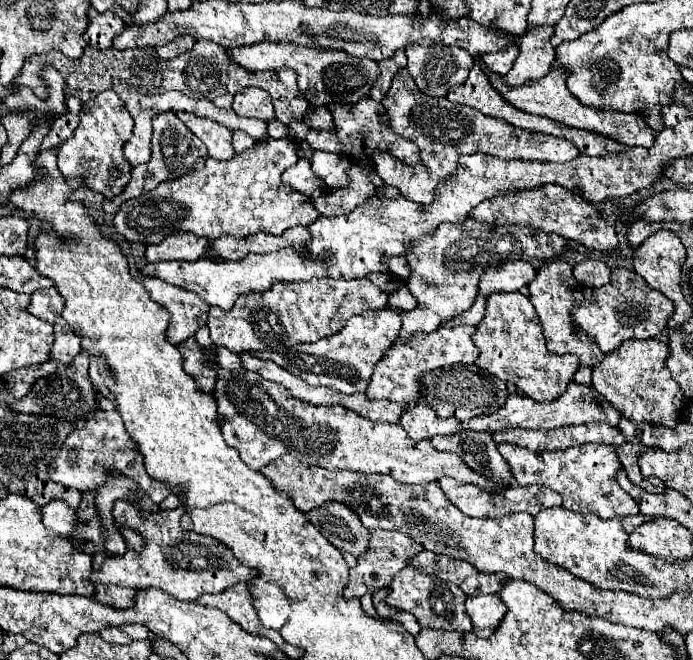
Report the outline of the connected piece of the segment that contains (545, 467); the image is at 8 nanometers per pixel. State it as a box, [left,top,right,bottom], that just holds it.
[497,444,639,518]

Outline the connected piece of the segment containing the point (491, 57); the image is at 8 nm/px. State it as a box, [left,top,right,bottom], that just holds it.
[483,44,519,76]

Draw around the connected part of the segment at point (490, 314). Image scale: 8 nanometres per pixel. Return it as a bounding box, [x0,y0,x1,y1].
[473,292,579,402]

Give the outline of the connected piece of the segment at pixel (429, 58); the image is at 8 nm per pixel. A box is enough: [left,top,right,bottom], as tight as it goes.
[405,44,475,96]

